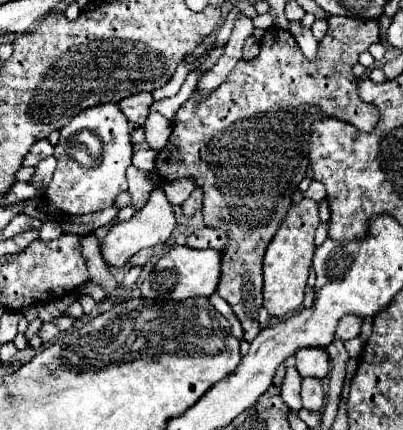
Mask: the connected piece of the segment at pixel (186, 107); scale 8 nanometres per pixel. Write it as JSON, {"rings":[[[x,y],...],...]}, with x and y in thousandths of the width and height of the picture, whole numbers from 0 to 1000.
{"rings":[[[816,37],[816,74],[792,98],[792,130],[762,140],[722,74],[697,65],[667,65],[648,88],[648,121],[628,140],[593,140],[588,153],[568,167],[568,181],[548,191],[519,228],[499,237],[474,223],[434,265],[429,307],[404,349],[390,353],[385,400],[400,419],[439,419],[474,409],[504,433],[504,507],[509,526],[548,530],[568,544],[568,563],[548,586],[548,647],[538,684],[568,702],[583,735],[603,753],[598,828],[613,823],[623,791],[648,772],[638,735],[653,712],[653,595],[658,577],[692,535],[697,512],[707,507],[722,456],[737,442],[742,423],[757,414],[767,391],[762,367],[762,326],[767,326],[767,274],[747,260],[747,242],[782,242],[811,270],[831,270],[851,284],[876,288],[896,307],[921,307],[940,284],[940,256],[926,242],[896,237],[886,219],[886,181],[871,158],[886,149],[891,126],[906,121],[926,98],[940,98],[940,56],[935,47],[881,47],[856,37]]]}

